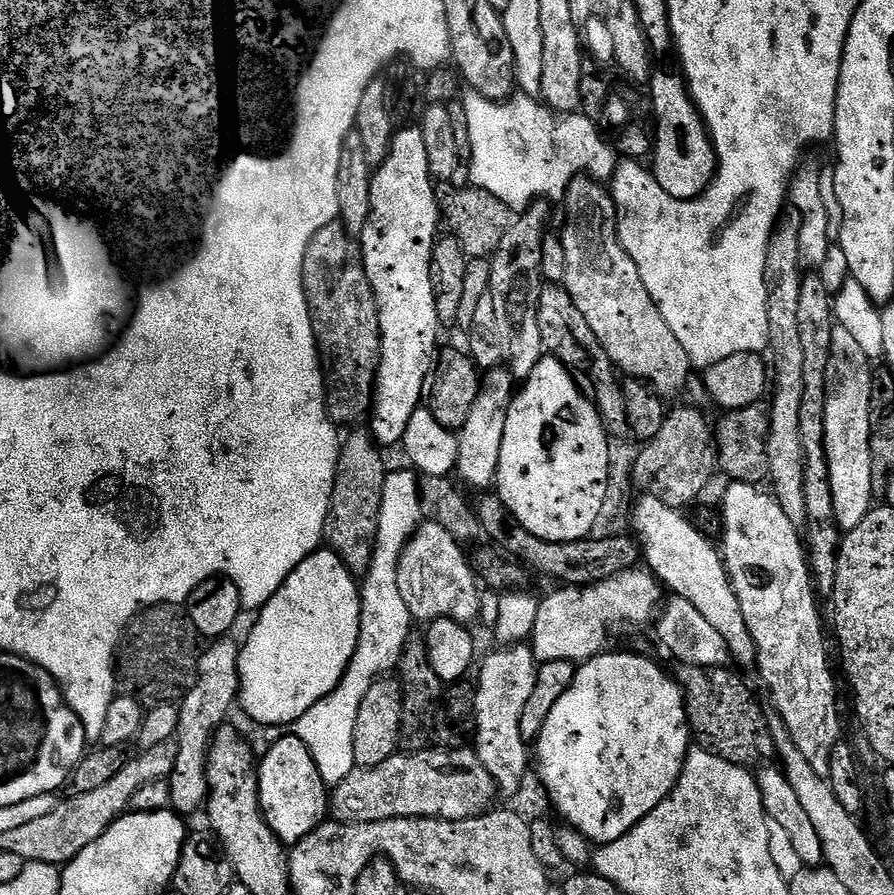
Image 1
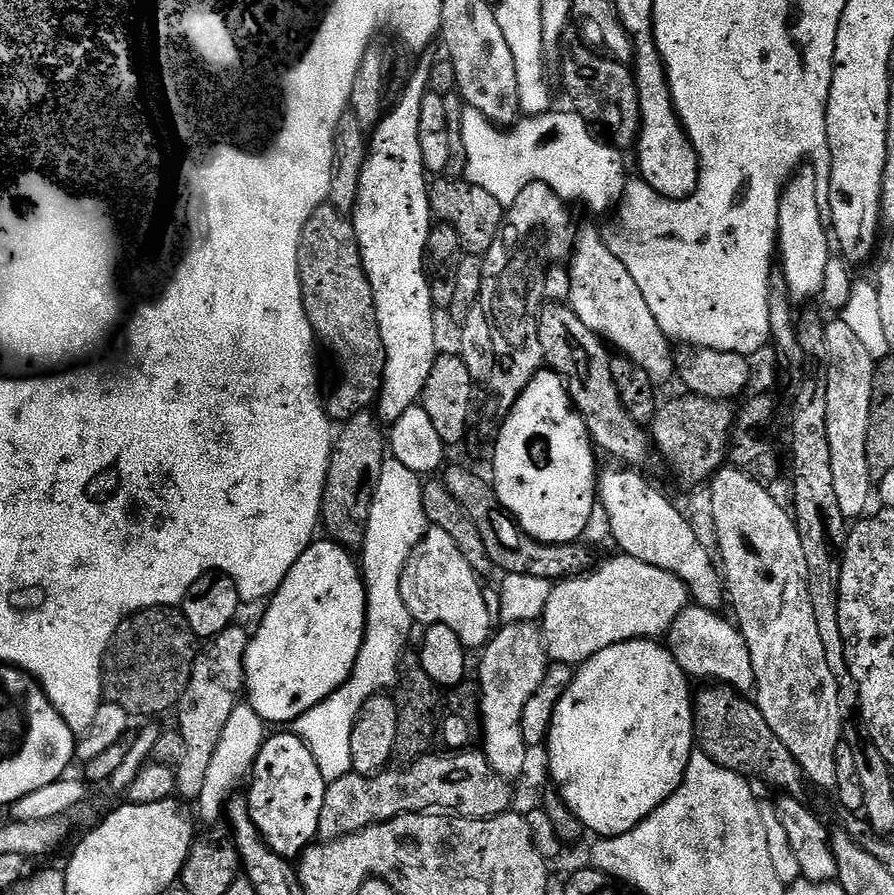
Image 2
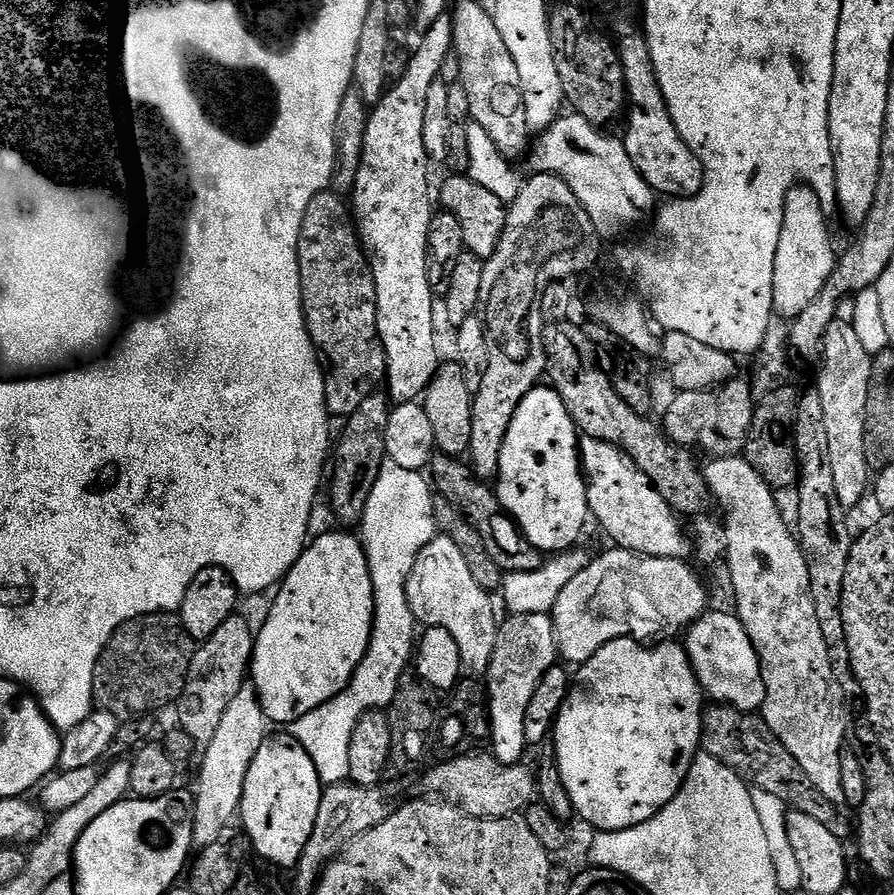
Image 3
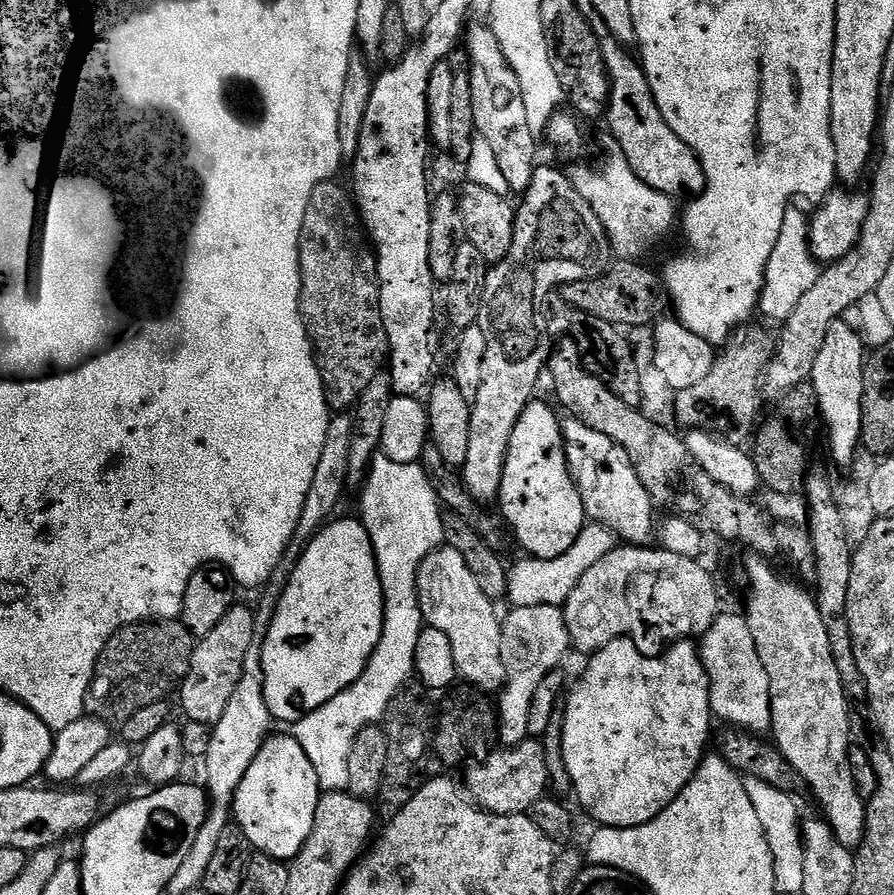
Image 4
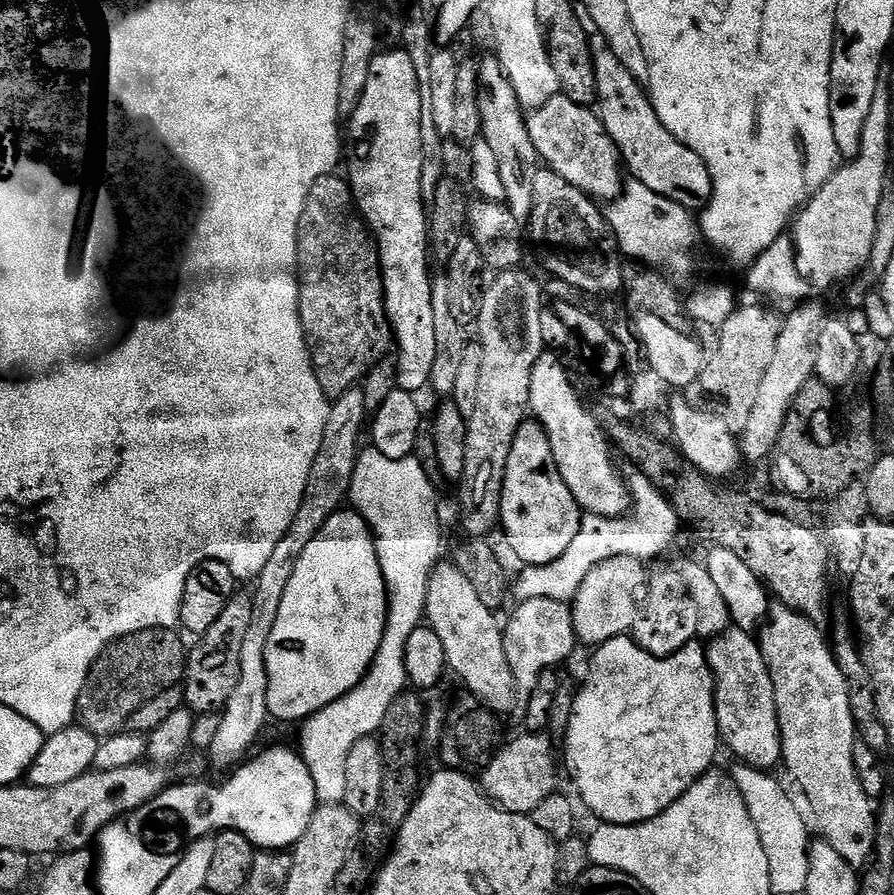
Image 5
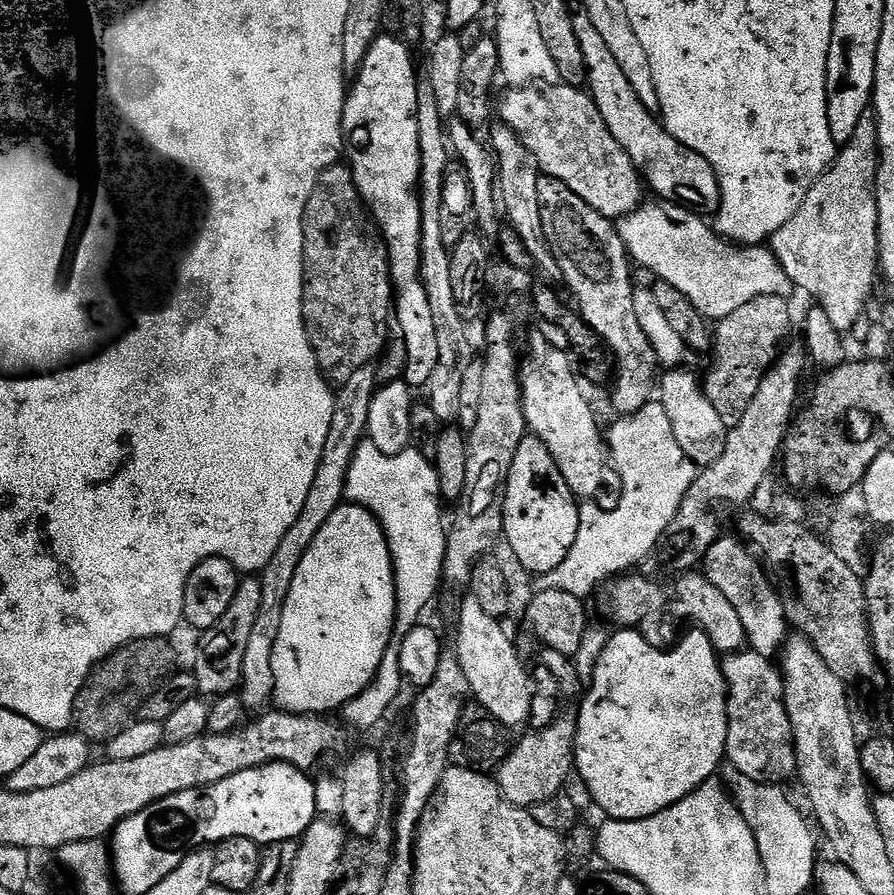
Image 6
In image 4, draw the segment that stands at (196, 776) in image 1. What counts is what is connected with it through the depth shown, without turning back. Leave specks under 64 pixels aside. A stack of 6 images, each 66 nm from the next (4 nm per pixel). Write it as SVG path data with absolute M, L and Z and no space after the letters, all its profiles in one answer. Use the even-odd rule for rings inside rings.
M240 602L233 603L231 610L210 630L210 634L199 637L189 664L189 672L185 674L183 683L178 688L180 708L187 719L194 723L214 726L226 712L234 688L242 678L243 662L247 652L254 646L252 636L257 635L256 617L253 609Z

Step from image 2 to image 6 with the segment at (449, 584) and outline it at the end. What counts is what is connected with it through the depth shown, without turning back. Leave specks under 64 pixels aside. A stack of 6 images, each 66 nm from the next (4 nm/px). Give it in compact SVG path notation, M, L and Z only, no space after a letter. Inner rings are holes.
M465 598L460 604L460 617L456 620L456 648L454 654L466 674L468 691L500 724L509 730L515 730L519 724L528 724L532 685L530 672L520 665L520 656L512 645L510 637L504 633L505 625L490 618L482 606L471 598Z

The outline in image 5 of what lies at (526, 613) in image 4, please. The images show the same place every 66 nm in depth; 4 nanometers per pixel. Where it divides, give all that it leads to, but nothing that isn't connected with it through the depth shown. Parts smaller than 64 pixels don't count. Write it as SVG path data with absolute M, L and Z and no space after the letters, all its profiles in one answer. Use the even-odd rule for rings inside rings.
M530 598L515 605L516 613L503 625L504 649L516 683L515 703L527 705L542 673L555 669L575 648L578 648L571 607L554 598Z

